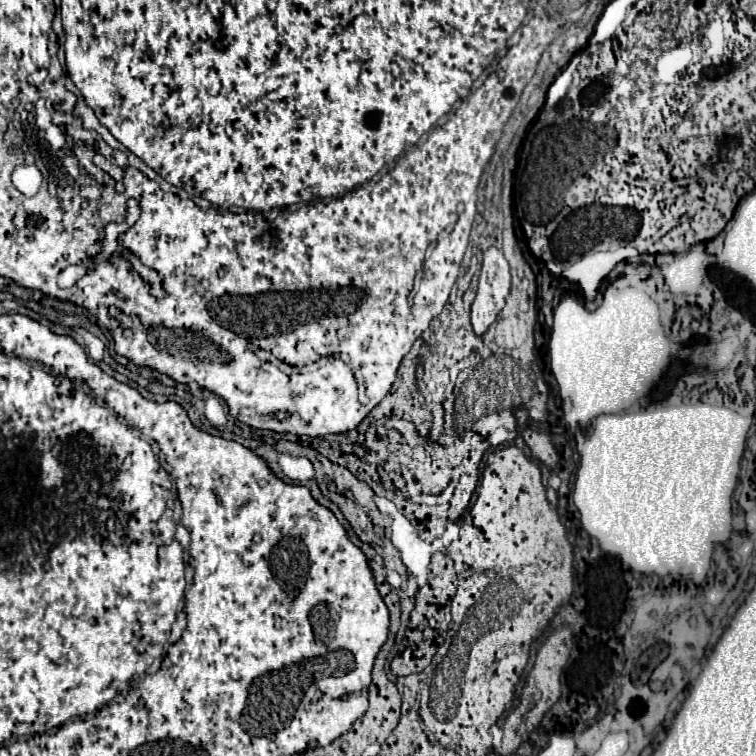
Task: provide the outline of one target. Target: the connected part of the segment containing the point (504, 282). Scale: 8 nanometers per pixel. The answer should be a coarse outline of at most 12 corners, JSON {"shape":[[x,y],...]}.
{"shape":[[483,252],[475,334],[495,322],[509,294],[511,274],[503,252]]}

